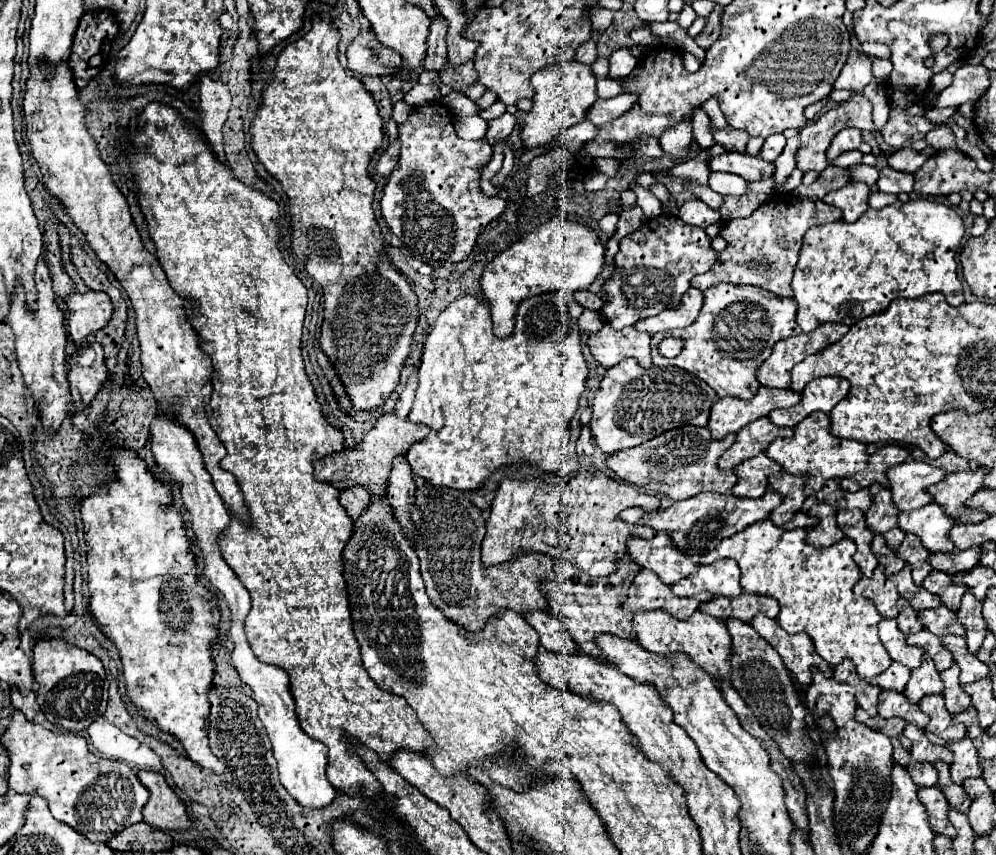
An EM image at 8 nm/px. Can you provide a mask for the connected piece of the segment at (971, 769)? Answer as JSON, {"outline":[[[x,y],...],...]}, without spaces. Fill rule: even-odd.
{"outline":[[[962,738],[960,742],[950,742],[948,748],[954,750],[954,764],[950,768],[952,782],[962,784],[968,776],[980,776],[980,762],[976,754],[976,746],[972,746],[970,738]]]}

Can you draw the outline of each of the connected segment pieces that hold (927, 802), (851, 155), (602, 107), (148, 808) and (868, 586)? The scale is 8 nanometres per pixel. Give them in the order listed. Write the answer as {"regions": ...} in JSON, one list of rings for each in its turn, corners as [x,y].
{"regions":[[[[928,786],[918,790],[920,802],[926,806],[930,816],[930,826],[936,834],[946,834],[948,838],[954,838],[954,826],[948,822],[948,800],[944,798],[944,792],[938,786]]],[[[852,150],[852,152],[840,154],[840,158],[836,158],[832,164],[834,166],[852,166],[852,164],[858,164],[860,160],[862,160],[862,152],[860,150]]],[[[630,92],[618,94],[608,100],[598,98],[598,102],[592,104],[592,108],[588,110],[586,118],[590,122],[594,122],[596,126],[602,126],[602,124],[608,124],[608,122],[614,122],[616,118],[620,118],[620,114],[624,114],[628,108],[632,108],[634,102],[636,102],[636,94],[630,94]]],[[[138,772],[140,782],[150,790],[150,800],[146,802],[142,814],[144,822],[158,830],[187,831],[192,821],[184,802],[166,784],[164,776],[158,772]]],[[[880,566],[874,570],[872,578],[862,576],[854,584],[854,592],[870,598],[874,602],[876,610],[884,618],[894,618],[898,614],[896,602],[898,602],[900,594],[898,594],[898,590],[894,586],[886,586],[886,576],[884,576],[884,570],[880,570]]]]}

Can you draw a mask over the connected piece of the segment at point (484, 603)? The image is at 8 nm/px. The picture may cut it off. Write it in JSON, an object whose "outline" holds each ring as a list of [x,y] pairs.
{"outline":[[[420,478],[410,518],[414,524],[414,550],[420,560],[428,598],[446,618],[452,618],[452,622],[466,630],[480,630],[484,622],[502,608],[510,608],[518,614],[548,608],[540,592],[540,582],[554,580],[552,558],[540,552],[528,552],[500,566],[486,568],[480,548],[486,534],[484,516],[470,500],[458,498],[450,494],[448,488],[436,488]]]}

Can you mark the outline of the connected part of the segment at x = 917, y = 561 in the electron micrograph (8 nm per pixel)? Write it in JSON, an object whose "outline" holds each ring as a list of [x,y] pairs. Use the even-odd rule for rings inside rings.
{"outline":[[[906,534],[904,542],[896,548],[896,554],[912,566],[912,578],[916,584],[922,584],[922,580],[932,572],[932,566],[928,566],[928,550],[920,546],[920,538],[916,534]]]}

